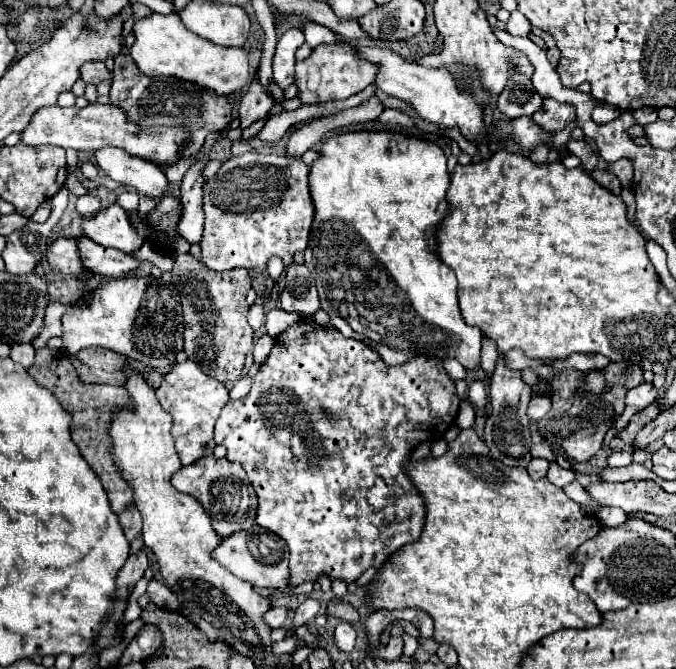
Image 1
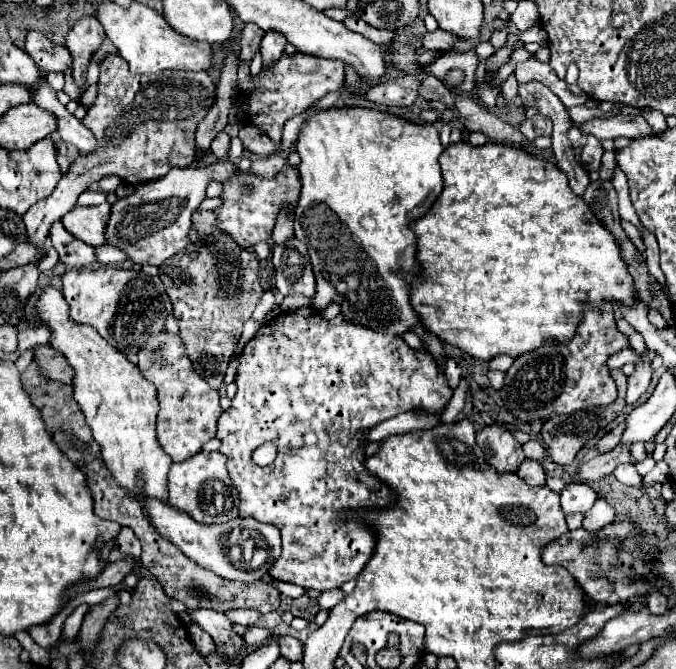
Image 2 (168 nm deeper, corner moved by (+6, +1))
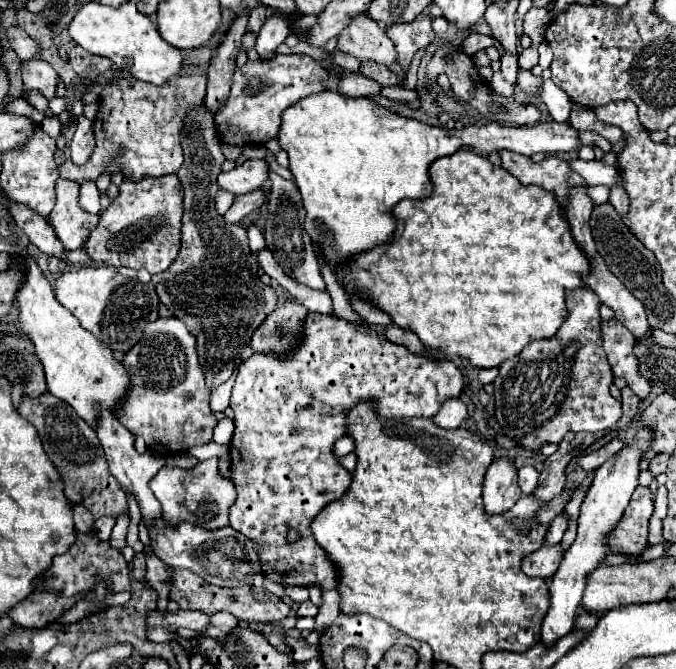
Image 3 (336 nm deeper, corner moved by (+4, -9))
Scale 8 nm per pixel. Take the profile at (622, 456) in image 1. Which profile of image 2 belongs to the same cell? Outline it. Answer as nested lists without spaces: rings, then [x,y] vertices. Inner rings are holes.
[[[627,462],[627,464],[619,464],[617,468],[615,468],[615,478],[621,482],[621,484],[627,484],[627,486],[643,486],[643,478],[637,474],[637,470],[635,470],[635,466],[631,464],[631,462]]]

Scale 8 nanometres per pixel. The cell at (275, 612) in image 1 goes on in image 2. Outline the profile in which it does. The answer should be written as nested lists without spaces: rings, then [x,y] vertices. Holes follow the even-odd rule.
[[[229,610],[227,618],[233,624],[239,624],[239,626],[253,626],[257,620],[261,620],[261,614],[259,612],[249,612],[249,610]]]

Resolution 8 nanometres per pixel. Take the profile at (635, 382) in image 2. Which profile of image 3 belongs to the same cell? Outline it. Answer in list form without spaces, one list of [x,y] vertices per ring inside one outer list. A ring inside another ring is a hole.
[[[613,318],[601,324],[601,338],[613,374],[623,376],[627,380],[627,386],[641,400],[645,400],[651,394],[651,386],[649,380],[643,378],[643,374],[639,372],[639,360],[635,360],[635,352],[633,352],[637,340],[633,338],[633,334],[619,320]]]

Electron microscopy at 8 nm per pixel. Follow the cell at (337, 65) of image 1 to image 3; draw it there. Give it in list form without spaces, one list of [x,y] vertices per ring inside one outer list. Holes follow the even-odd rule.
[[[250,48],[246,51],[246,53],[249,57],[247,64],[235,72],[235,76],[233,76],[233,86],[231,86],[231,94],[229,94],[227,102],[221,106],[221,110],[215,114],[215,124],[217,124],[217,132],[219,132],[221,140],[223,140],[223,142],[227,142],[227,144],[235,144],[235,146],[263,146],[263,144],[267,144],[271,138],[275,138],[275,136],[279,134],[281,114],[283,114],[289,106],[293,106],[295,102],[299,102],[299,100],[303,100],[303,98],[307,98],[307,96],[311,96],[311,94],[321,94],[321,92],[325,92],[325,90],[329,88],[331,72],[329,72],[329,70],[325,70],[325,68],[323,68],[317,60],[313,60],[313,58],[311,58],[311,56],[307,56],[307,54],[277,54],[273,60],[261,60],[261,58],[259,58],[259,54],[255,52],[255,48]]]

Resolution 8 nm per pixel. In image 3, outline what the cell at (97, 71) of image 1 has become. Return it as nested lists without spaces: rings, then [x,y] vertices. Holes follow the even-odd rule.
[[[7,28],[5,32],[11,48],[17,52],[19,60],[27,62],[27,60],[35,60],[35,58],[41,58],[41,50],[39,50],[39,44],[29,36],[25,34],[21,28]]]

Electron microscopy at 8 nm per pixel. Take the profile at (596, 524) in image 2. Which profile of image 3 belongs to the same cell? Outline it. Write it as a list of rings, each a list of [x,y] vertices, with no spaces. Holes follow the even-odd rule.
[[[639,426],[639,438],[635,438],[635,442],[631,442],[631,446],[623,446],[621,452],[617,452],[611,460],[607,460],[603,466],[599,466],[595,470],[593,484],[581,504],[581,512],[579,512],[579,520],[577,520],[577,526],[579,526],[577,538],[571,544],[571,548],[565,552],[563,562],[549,586],[551,608],[549,608],[549,612],[543,620],[543,628],[541,628],[541,640],[545,644],[553,644],[573,630],[573,624],[577,618],[577,606],[583,596],[583,586],[587,586],[587,574],[591,574],[591,570],[595,570],[595,566],[603,564],[603,560],[609,554],[607,534],[615,528],[615,522],[619,522],[619,518],[623,516],[623,512],[629,504],[629,498],[631,498],[633,490],[637,488],[639,462],[641,462],[643,454],[651,448],[651,438],[653,438],[651,426]]]

